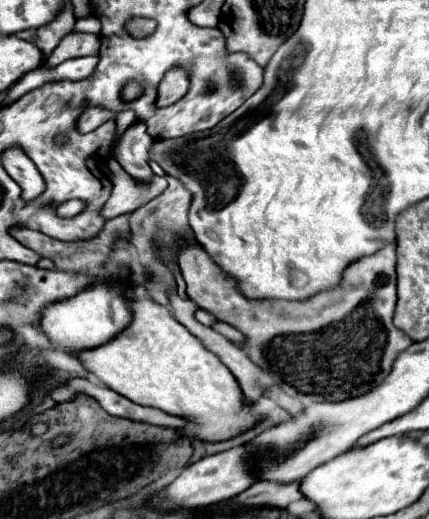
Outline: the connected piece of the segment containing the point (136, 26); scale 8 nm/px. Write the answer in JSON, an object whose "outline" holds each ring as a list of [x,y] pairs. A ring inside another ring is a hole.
{"outline":[[[131,19],[129,21],[129,33],[131,33],[131,37],[151,35],[153,33],[151,27],[155,27],[155,21],[153,19]],[[147,29],[151,29],[151,31],[147,31]]]}

